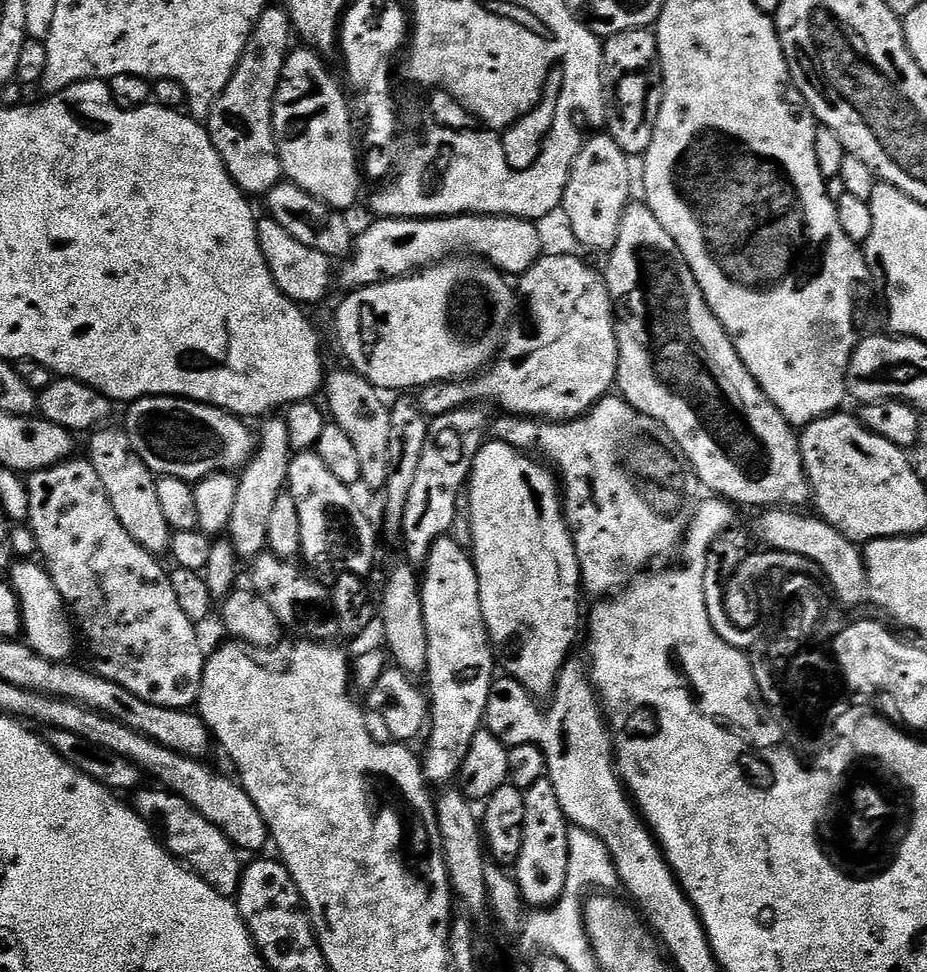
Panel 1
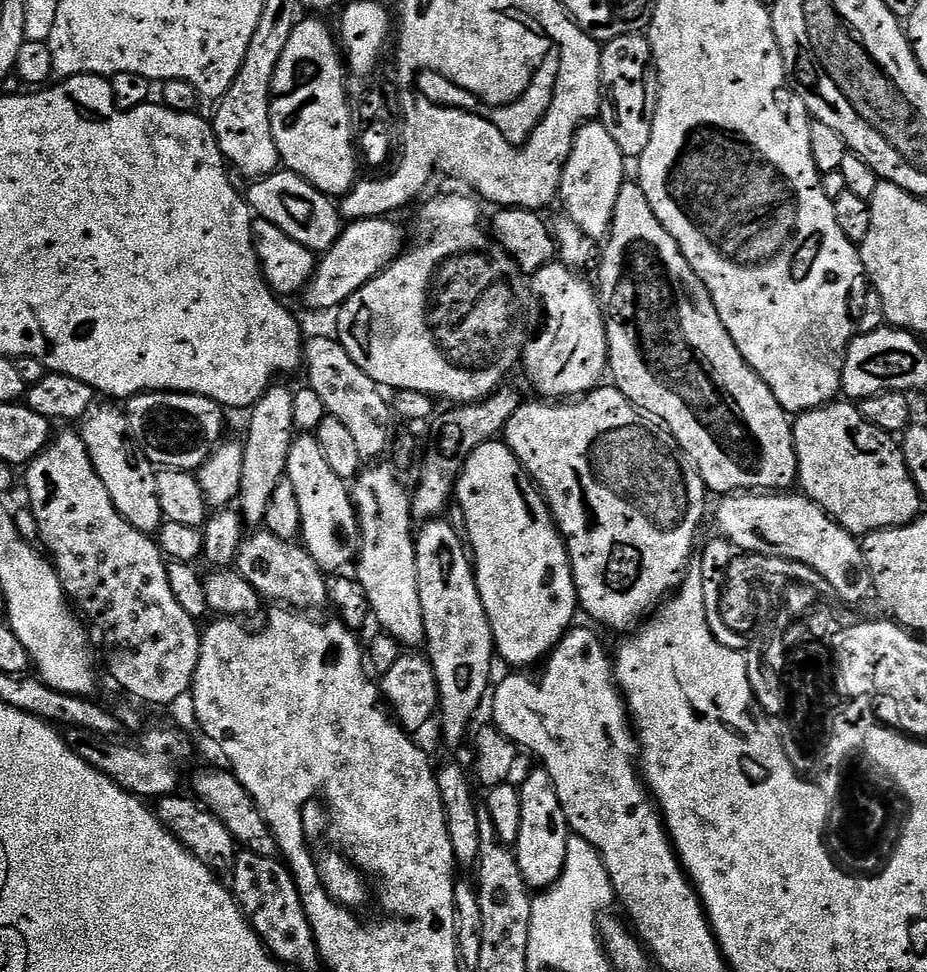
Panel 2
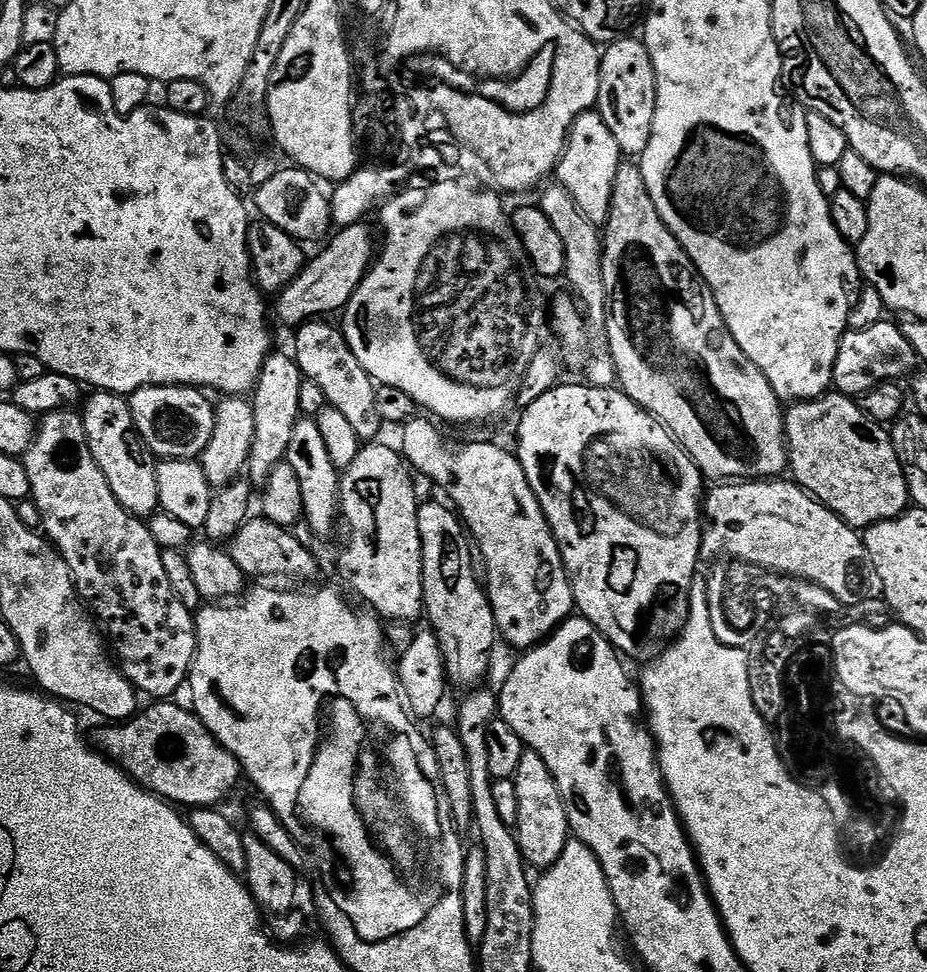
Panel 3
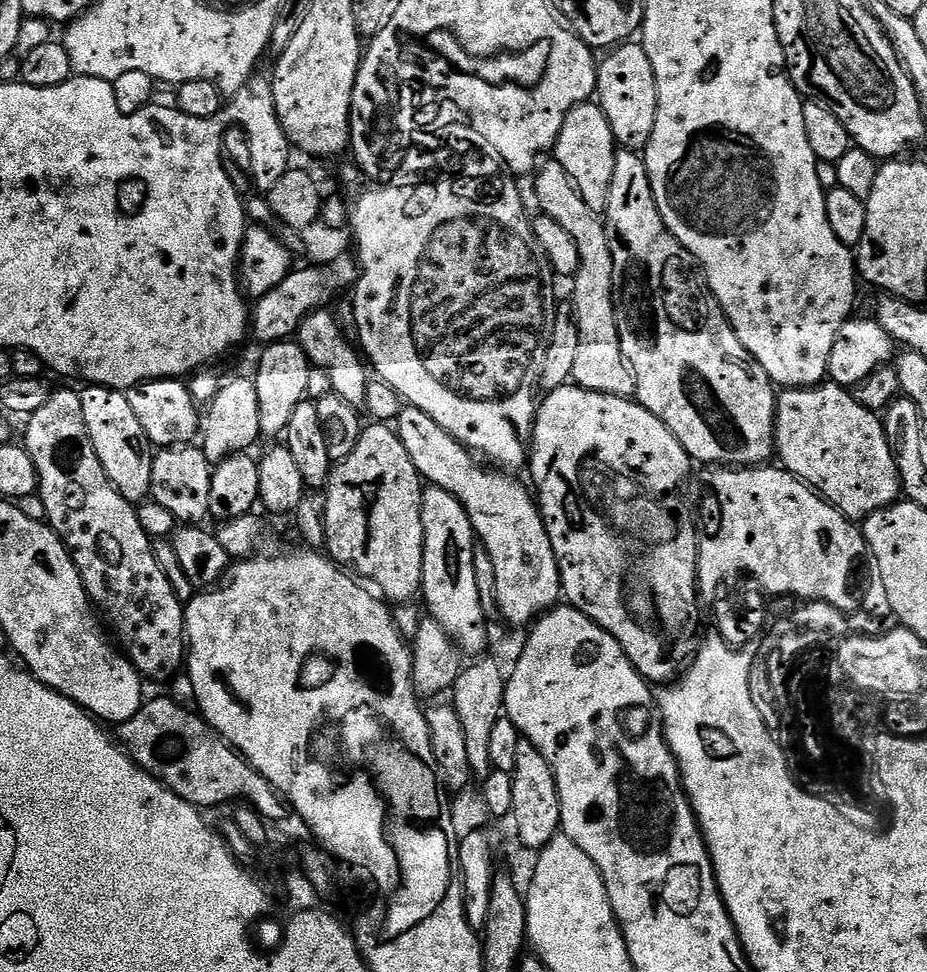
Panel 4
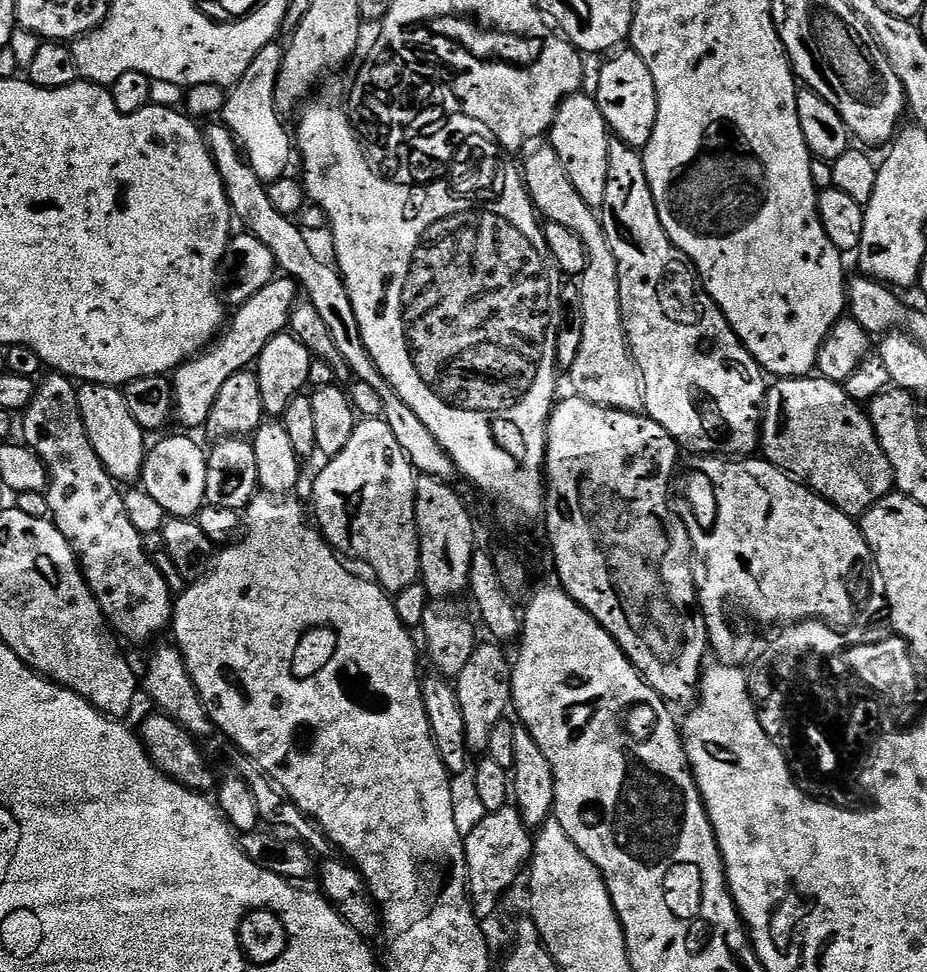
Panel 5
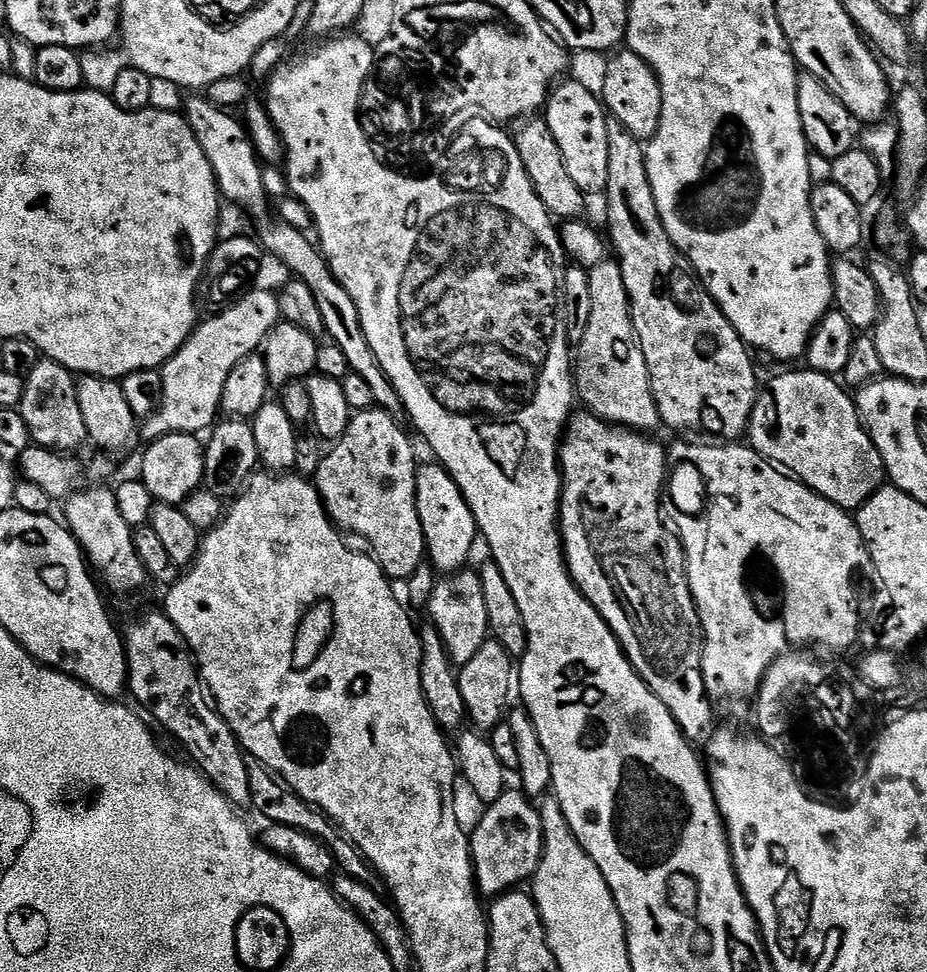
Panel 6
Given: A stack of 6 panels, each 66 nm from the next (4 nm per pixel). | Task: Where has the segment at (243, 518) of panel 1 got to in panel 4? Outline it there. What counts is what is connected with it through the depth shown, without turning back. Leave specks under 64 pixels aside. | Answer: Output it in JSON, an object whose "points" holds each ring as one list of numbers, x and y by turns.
{"points":[[277,342,267,345,260,356,254,379,258,390,258,426,261,437,283,437,290,426,294,410,307,397,312,365,296,342]]}

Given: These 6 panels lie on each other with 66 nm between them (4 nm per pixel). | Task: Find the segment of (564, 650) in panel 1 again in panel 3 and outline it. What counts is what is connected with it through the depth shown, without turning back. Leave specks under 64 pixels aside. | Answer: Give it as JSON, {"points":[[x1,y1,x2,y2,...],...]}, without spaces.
{"points":[[417,418,403,425,402,455,417,473,420,471,440,488,448,488,447,499,451,507,466,525,475,547,486,562,488,601,494,610,496,630,503,643,505,640,510,647,520,648,519,650,534,648,573,615,574,605,572,584,568,580,568,571,564,568,560,544,550,530,538,498,534,498,534,490,530,490,530,482,526,482,519,455,512,453,511,456,506,449,499,448,496,444,468,444,464,449,444,448,443,434,431,424,431,419,428,420]]}

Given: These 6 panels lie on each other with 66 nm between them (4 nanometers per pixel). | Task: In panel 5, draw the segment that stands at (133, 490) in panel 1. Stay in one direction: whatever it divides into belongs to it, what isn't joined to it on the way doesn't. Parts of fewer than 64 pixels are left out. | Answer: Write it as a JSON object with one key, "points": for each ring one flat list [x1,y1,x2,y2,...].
{"points":[[84,382,79,385,76,397,80,403,82,422,86,426,90,446,94,446,94,454,98,454,102,466,117,482,139,481,144,475,144,458,148,454,149,445,144,444,146,429,136,421,134,414,130,414,130,406,123,391,111,384]]}

